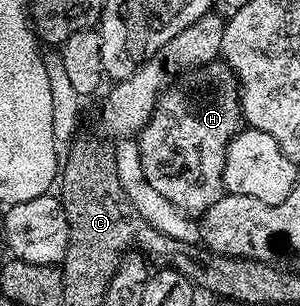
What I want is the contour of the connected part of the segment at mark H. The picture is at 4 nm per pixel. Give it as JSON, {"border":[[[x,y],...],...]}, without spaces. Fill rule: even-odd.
{"border":[[[219,66],[214,73],[208,71],[210,70],[203,71],[203,76],[198,76],[195,80],[175,79],[158,96],[150,120],[136,136],[140,166],[144,166],[144,178],[148,178],[152,190],[164,194],[164,198],[175,204],[179,212],[187,214],[206,212],[223,196],[222,171],[226,161],[226,151],[231,138],[244,128],[240,88],[230,69]]]}

